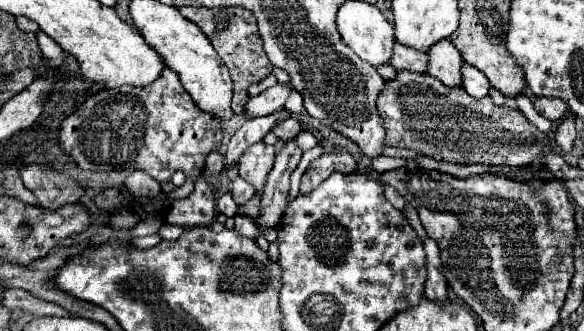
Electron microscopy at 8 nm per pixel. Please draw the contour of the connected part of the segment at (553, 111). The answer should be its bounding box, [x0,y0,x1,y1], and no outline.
[534,98,568,122]

